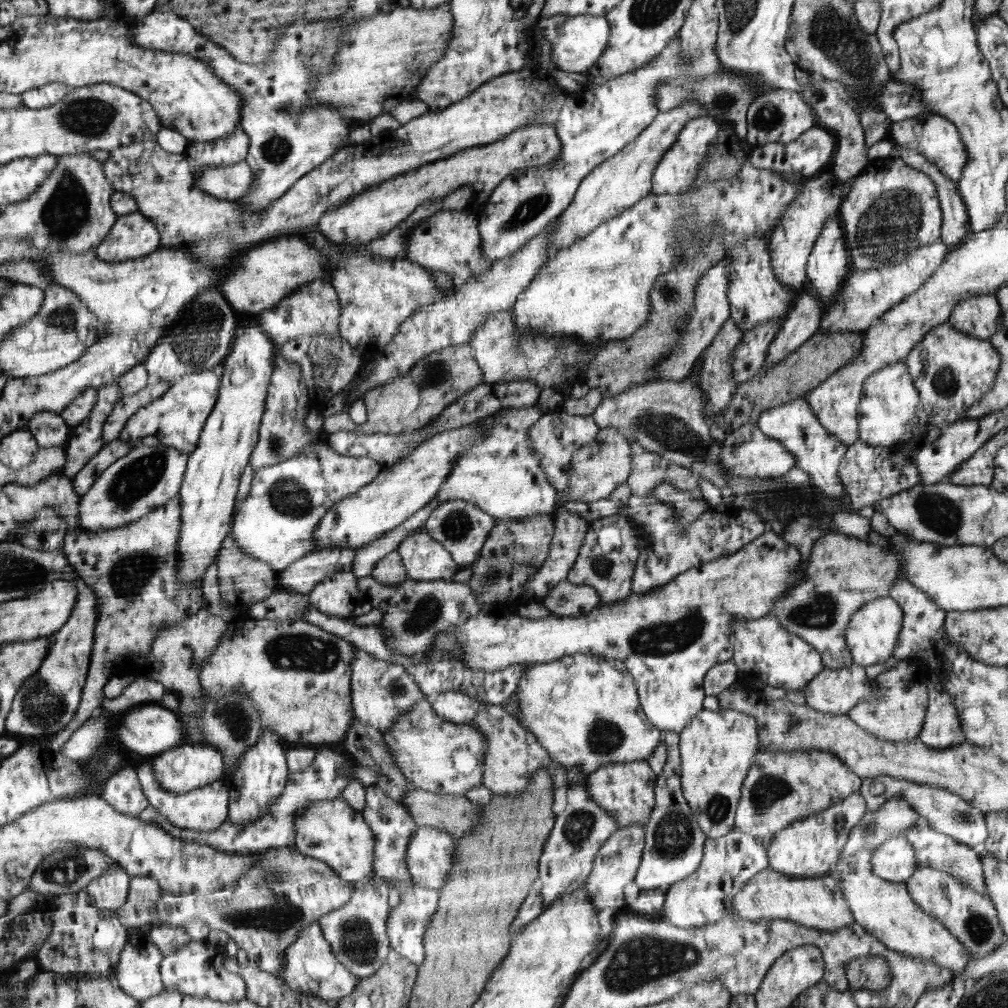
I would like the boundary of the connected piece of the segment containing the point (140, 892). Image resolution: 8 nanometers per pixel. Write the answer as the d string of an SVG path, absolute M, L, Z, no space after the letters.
M134 876L130 880L130 894L127 902L119 909L117 919L128 930L140 928L157 920L157 901L164 891L156 880Z

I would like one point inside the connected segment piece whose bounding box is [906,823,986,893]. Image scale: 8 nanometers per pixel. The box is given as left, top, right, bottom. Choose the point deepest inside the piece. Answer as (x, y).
(937, 850)

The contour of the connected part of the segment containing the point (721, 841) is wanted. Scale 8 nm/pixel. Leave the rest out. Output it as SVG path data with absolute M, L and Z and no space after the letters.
M735 829L720 838L708 838L701 867L695 874L669 887L659 917L679 928L698 928L717 922L734 912L732 901L736 894L769 864L762 842L748 833Z

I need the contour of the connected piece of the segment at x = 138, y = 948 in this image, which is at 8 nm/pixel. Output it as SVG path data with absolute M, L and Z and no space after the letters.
M147 934L130 936L123 948L120 966L116 967L115 985L124 989L124 992L130 993L138 1001L160 994L164 990L160 976L160 964L163 957Z

